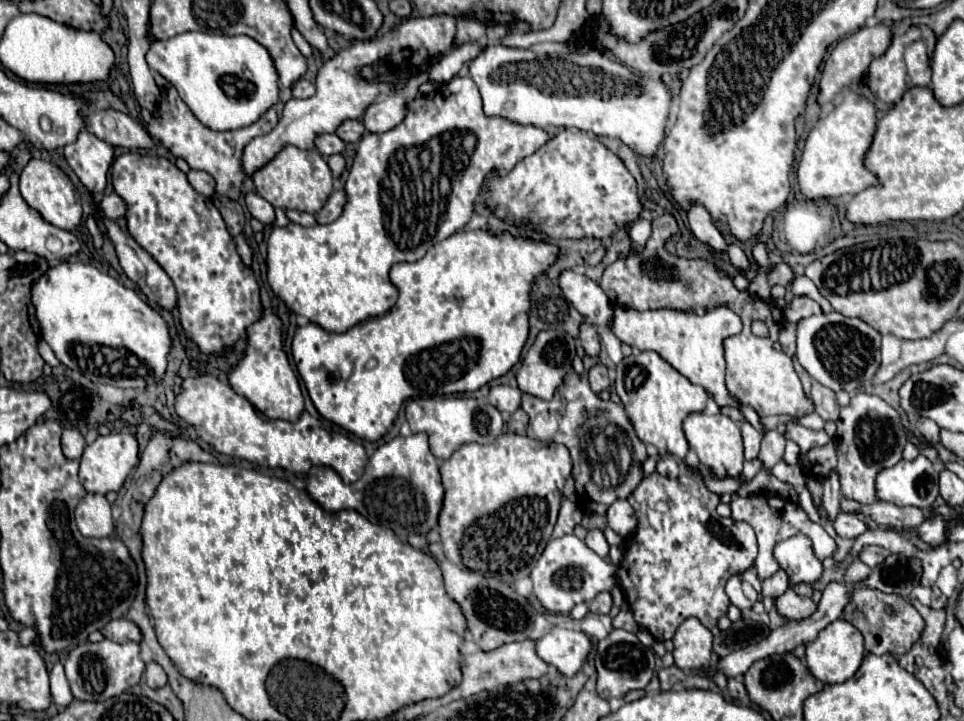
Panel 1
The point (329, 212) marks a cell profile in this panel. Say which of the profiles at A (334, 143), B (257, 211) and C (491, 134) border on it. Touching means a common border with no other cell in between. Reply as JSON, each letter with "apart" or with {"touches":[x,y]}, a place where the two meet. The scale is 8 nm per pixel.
{"A":"apart","B":"apart","C":{"touches":[343,208]}}

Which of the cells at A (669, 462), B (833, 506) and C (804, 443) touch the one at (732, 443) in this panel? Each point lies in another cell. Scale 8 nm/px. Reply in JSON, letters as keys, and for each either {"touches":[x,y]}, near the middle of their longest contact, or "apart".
{"A":"apart","B":"apart","C":"apart"}

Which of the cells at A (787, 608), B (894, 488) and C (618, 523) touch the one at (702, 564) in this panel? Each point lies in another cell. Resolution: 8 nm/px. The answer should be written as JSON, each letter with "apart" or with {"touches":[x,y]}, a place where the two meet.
{"A":"apart","B":"apart","C":{"touches":[636,519]}}

